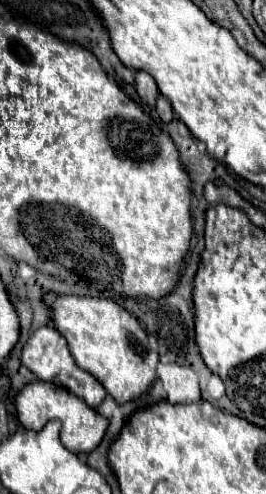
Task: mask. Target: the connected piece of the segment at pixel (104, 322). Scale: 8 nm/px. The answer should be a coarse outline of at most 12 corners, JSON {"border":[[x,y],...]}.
{"border":[[45,293],[75,363],[117,403],[147,391],[159,357],[111,299]]}

